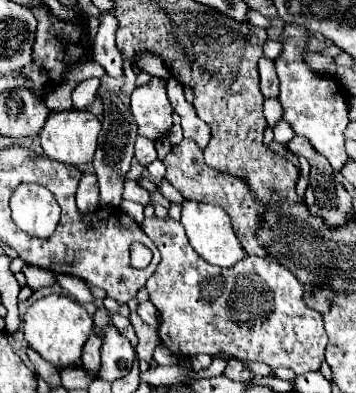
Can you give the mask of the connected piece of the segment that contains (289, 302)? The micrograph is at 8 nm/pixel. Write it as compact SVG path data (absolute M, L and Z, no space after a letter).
M145 218L141 222L143 232L153 240L161 252L161 264L157 272L147 280L149 300L155 304L161 316L159 338L177 356L195 354L229 354L235 358L265 362L271 368L285 366L301 376L309 370L319 370L325 360L327 336L323 328L323 318L317 310L309 308L303 300L305 286L281 264L269 262L259 256L245 256L233 268L213 268L205 264L197 252L193 252L181 222L171 218Z

